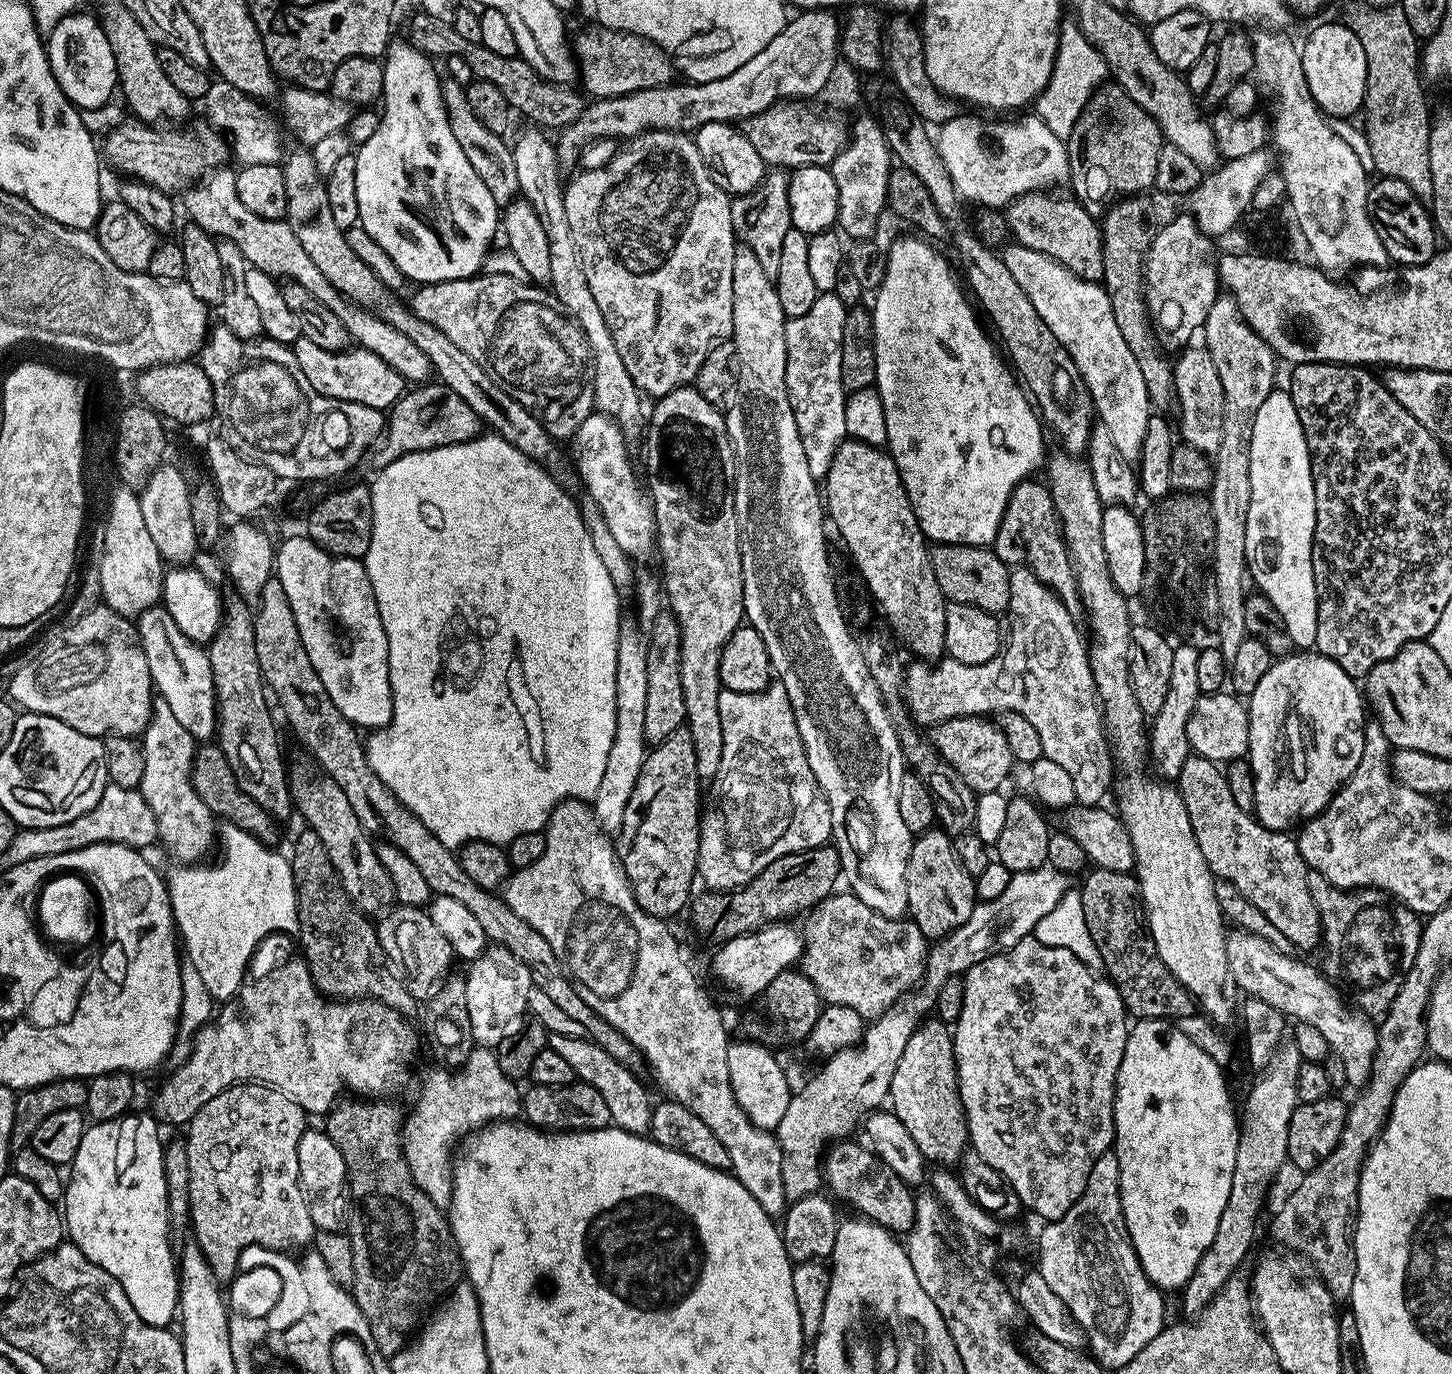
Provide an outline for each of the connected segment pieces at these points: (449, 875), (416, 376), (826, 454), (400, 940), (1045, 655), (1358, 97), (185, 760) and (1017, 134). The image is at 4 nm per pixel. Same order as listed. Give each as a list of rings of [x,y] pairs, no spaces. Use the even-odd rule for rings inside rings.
[[[275,576],[263,584],[262,594],[253,615],[253,624],[255,650],[265,685],[273,694],[275,701],[277,698],[295,736],[320,764],[320,770],[342,790],[346,802],[353,808],[354,814],[369,835],[403,850],[414,862],[414,866],[418,866],[422,878],[426,878],[426,886],[430,886],[433,894],[445,895],[447,898],[462,902],[463,906],[478,918],[478,923],[485,930],[487,939],[495,947],[505,948],[532,971],[534,987],[546,990],[546,995],[561,1010],[566,1010],[570,1018],[582,1022],[585,1033],[595,1040],[598,1046],[602,1046],[602,1050],[606,1050],[610,1058],[622,1062],[627,1068],[639,1069],[642,1064],[640,1053],[622,1033],[614,1030],[601,1016],[595,1016],[584,1005],[582,998],[576,993],[576,987],[568,979],[564,965],[550,950],[546,938],[542,938],[538,930],[522,922],[522,918],[518,918],[518,914],[514,914],[514,910],[510,910],[499,895],[470,882],[453,849],[438,842],[438,838],[434,838],[430,829],[408,807],[400,804],[395,794],[389,791],[385,783],[374,773],[359,729],[350,723],[338,710],[338,706],[330,700],[326,686],[314,669],[314,664],[310,661],[305,646],[302,645],[301,635],[298,634],[298,626],[294,612],[290,610],[290,602],[287,601],[286,590],[283,589],[281,580]]]
[[[228,166],[221,167],[215,174],[209,175],[205,182],[197,183],[187,189],[182,199],[191,223],[202,226],[218,238],[234,242],[251,267],[303,286],[338,316],[357,345],[377,354],[388,366],[393,366],[406,382],[419,386],[433,379],[434,369],[430,358],[422,354],[422,350],[418,350],[418,346],[405,334],[398,332],[378,315],[353,304],[336,290],[319,271],[317,265],[311,261],[311,257],[307,255],[285,219],[259,218],[258,214],[246,210],[246,206],[238,199],[236,172],[233,169],[228,169]]]
[[[835,291],[817,295],[814,306],[806,310],[806,314],[798,314],[785,319],[786,330],[786,390],[790,398],[790,406],[794,410],[794,422],[798,426],[798,438],[802,438],[802,451],[806,453],[806,466],[810,466],[810,474],[820,482],[828,475],[830,462],[838,450],[838,446],[848,436],[846,430],[846,393],[842,386],[842,326],[846,326],[846,314],[842,301]]]
[[[400,904],[389,908],[379,920],[375,930],[382,950],[402,977],[406,990],[418,1002],[426,1002],[438,992],[440,985],[451,971],[449,968],[454,962],[455,955],[448,938],[442,935],[429,911],[424,908],[411,908]]]
[[[1023,566],[1009,571],[1010,602],[1008,611],[1003,613],[1002,643],[995,658],[978,666],[966,666],[957,660],[941,659],[933,666],[928,662],[912,662],[903,673],[904,703],[906,712],[920,726],[941,724],[955,716],[984,716],[1002,712],[1022,714],[1042,738],[1044,756],[1050,762],[1058,762],[1074,782],[1076,804],[1096,806],[1104,795],[1109,795],[1114,784],[1112,749],[1108,747],[1108,737],[1104,734],[1102,708],[1098,703],[1096,683],[1090,670],[1088,649],[1076,630],[1076,622],[1068,613],[1064,603],[1045,586],[1034,573]]]
[[[1343,22],[1318,25],[1302,44],[1300,57],[1308,89],[1321,112],[1329,117],[1352,116],[1363,109],[1367,86],[1365,51]]]
[[[156,698],[152,701],[152,716],[142,733],[146,770],[142,774],[139,790],[150,802],[154,818],[158,822],[158,840],[173,856],[173,861],[197,863],[214,844],[218,832],[217,817],[202,802],[192,785],[192,760],[196,756],[197,741],[178,723],[170,706]]]
[[[957,114],[935,129],[936,153],[946,174],[950,176],[950,182],[954,184],[954,190],[960,195],[961,201],[968,203],[969,200],[972,204],[992,208],[988,210],[1000,210],[1019,196],[1025,196],[1031,192],[1056,190],[1059,189],[1056,188],[1059,184],[1064,186],[1069,183],[1070,162],[1067,143],[1051,133],[1046,124],[1035,114],[1024,116],[1021,120],[1012,119],[1016,118],[1001,119],[1004,120],[1001,124],[983,124],[982,121],[974,120],[970,116]]]

